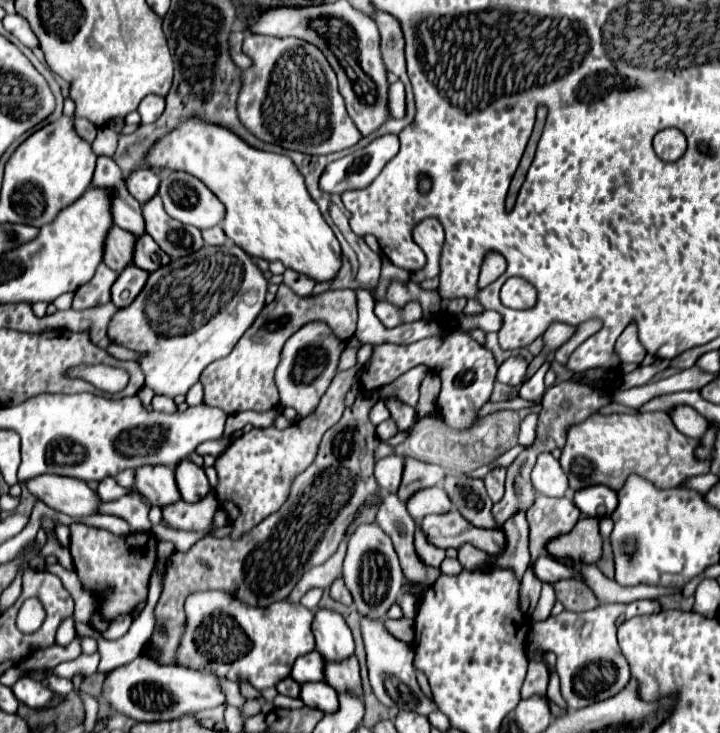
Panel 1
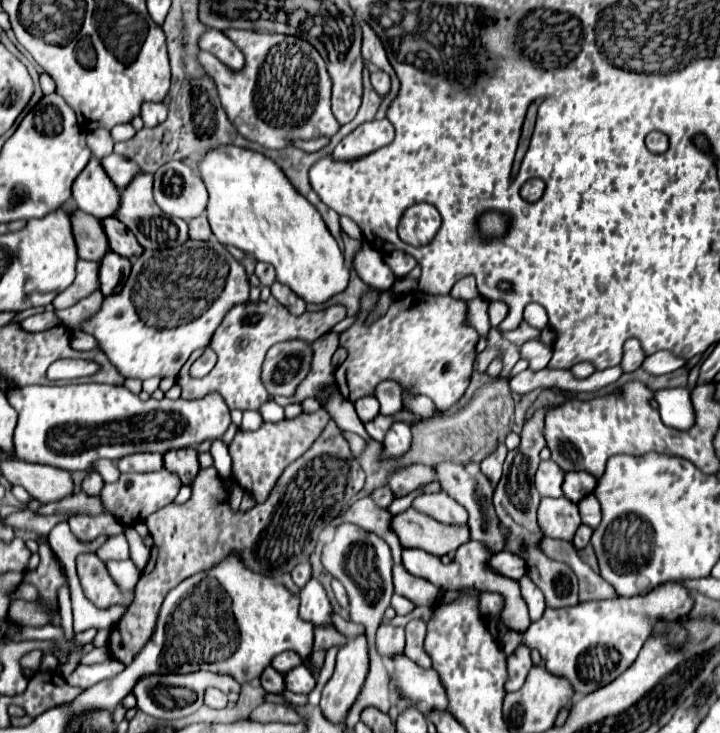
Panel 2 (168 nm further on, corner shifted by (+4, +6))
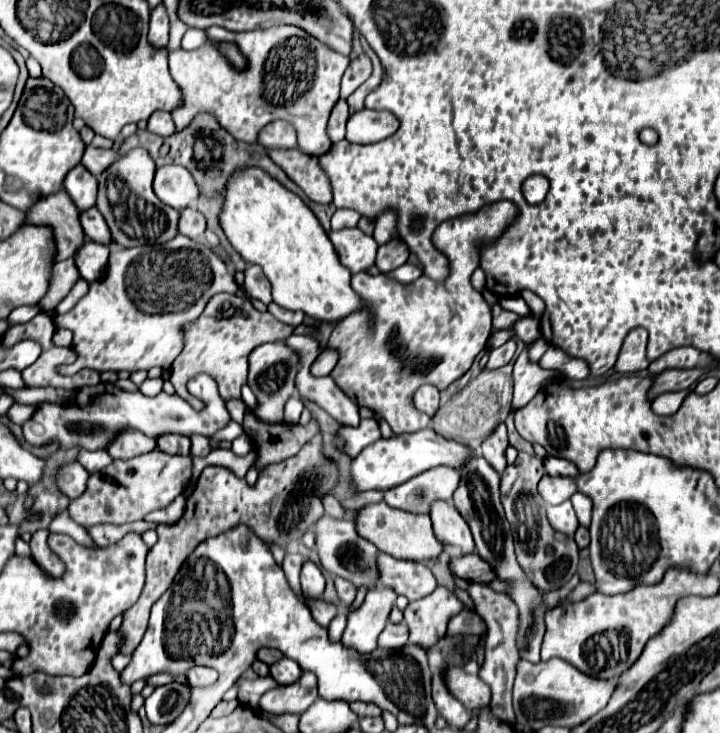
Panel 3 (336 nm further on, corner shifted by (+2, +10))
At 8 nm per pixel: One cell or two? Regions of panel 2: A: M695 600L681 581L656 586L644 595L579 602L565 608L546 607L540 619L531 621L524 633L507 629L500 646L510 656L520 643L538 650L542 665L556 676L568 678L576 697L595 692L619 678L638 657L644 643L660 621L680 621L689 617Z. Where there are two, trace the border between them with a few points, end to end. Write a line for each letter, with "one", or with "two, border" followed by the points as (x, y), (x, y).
A: one

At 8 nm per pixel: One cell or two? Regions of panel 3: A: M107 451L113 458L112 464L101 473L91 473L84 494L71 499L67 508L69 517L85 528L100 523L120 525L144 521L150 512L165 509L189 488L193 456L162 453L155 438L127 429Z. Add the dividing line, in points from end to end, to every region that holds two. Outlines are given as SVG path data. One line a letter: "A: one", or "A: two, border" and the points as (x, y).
A: two, border (156, 447), (135, 457), (113, 460)

